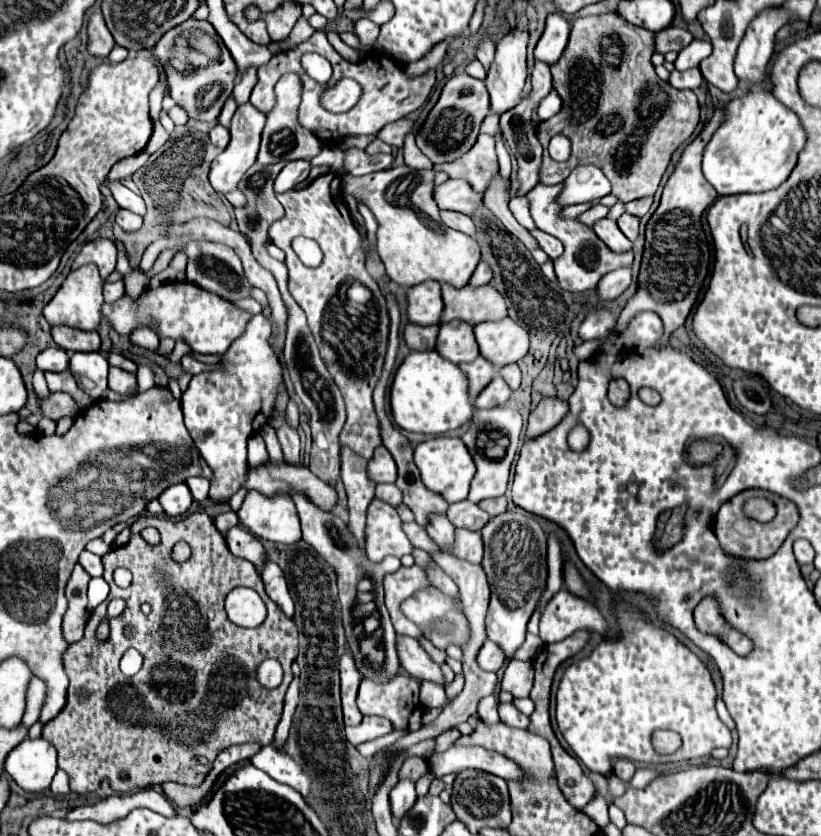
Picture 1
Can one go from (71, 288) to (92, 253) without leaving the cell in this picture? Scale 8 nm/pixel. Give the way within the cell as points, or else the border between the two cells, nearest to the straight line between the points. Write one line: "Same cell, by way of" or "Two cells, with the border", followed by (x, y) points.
Two cells, with the border (71, 271), (78, 270), (79, 268), (82, 268), (86, 265), (97, 265), (98, 273), (100, 273), (101, 278), (103, 278), (103, 280), (106, 281)

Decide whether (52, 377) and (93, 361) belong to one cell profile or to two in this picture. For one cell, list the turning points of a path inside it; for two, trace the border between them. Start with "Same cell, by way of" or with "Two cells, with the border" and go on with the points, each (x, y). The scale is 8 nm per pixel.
Two cells, with the border (69, 371), (73, 374), (73, 378), (77, 380), (77, 386), (85, 394), (88, 394), (93, 402)

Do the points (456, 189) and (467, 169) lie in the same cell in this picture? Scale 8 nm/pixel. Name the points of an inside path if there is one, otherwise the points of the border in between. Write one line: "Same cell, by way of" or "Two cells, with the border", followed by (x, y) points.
Two cells, with the border (449, 178), (466, 180), (473, 187), (473, 190), (484, 193)

